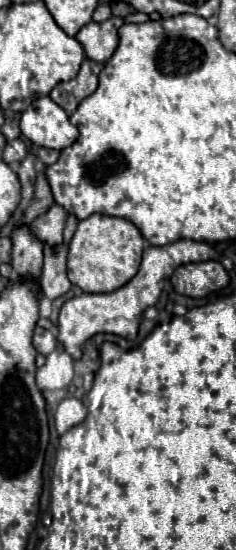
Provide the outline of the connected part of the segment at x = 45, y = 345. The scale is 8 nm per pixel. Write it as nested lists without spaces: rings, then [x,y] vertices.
[[[36,326],[36,330],[34,330],[34,348],[44,356],[50,354],[56,348],[56,336],[50,330],[44,330],[44,328]]]

